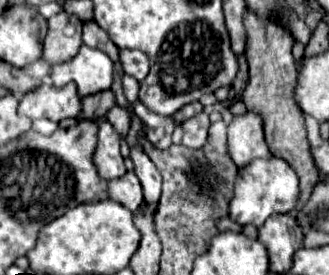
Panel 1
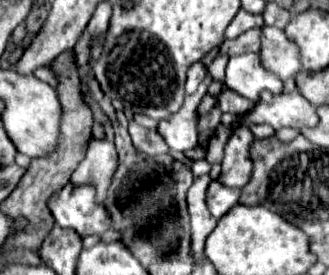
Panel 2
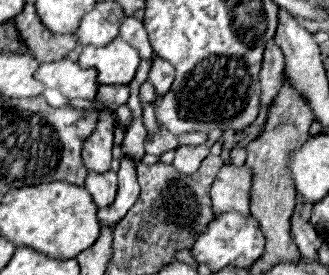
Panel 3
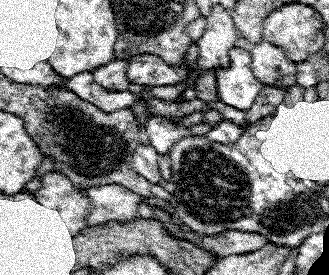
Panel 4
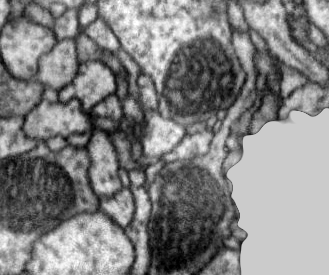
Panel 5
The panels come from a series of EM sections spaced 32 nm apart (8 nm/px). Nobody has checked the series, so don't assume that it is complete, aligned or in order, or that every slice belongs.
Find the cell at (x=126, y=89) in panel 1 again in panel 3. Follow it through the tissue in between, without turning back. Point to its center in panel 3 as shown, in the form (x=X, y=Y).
(x=147, y=92)

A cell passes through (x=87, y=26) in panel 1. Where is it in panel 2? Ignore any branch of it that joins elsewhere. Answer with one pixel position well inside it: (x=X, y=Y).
(x=249, y=41)

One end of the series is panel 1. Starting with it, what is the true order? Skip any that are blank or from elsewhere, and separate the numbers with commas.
1, 3, 4, 2, 5

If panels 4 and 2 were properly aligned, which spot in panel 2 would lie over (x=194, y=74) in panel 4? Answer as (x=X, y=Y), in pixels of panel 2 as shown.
(x=245, y=121)

